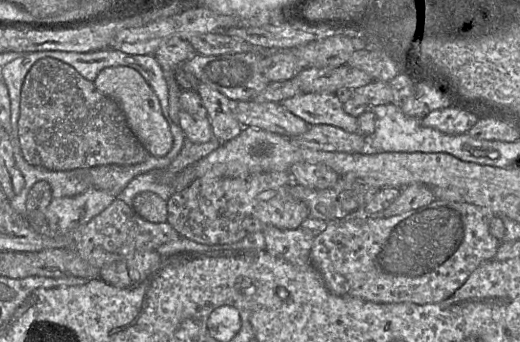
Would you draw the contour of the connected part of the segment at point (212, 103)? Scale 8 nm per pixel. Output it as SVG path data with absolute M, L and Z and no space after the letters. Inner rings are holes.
M200 82L197 93L207 111L207 117L213 130L213 138L226 143L236 138L242 131L242 125L232 112L232 102L223 94Z

